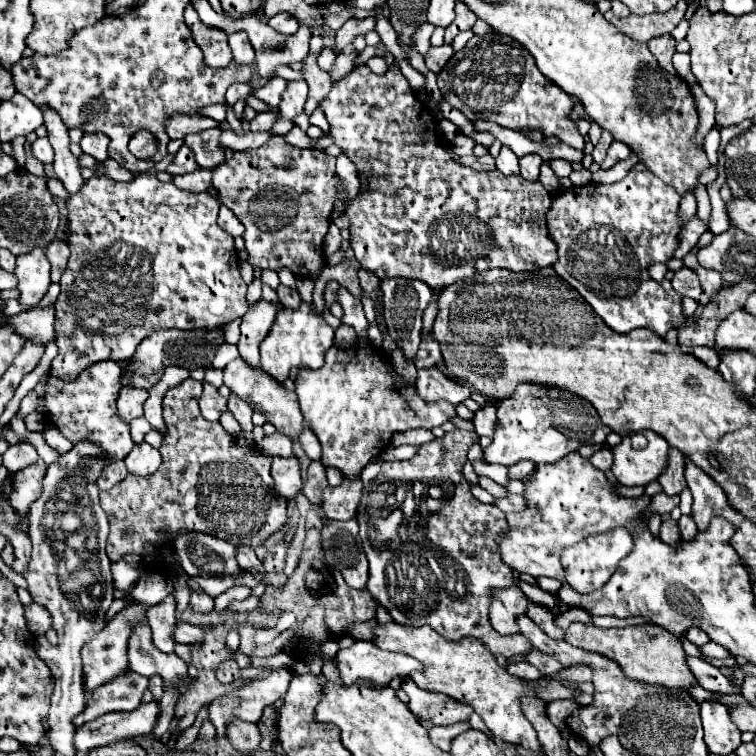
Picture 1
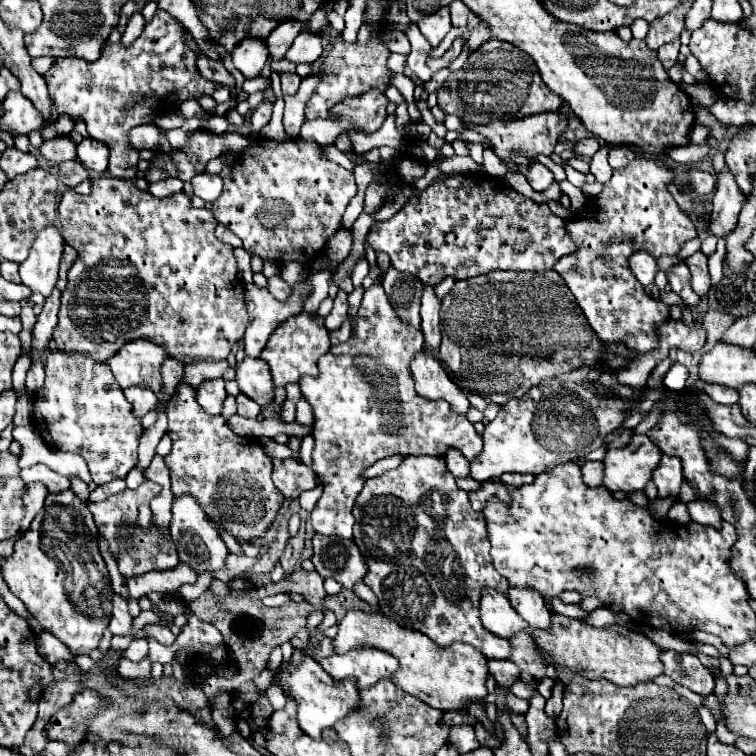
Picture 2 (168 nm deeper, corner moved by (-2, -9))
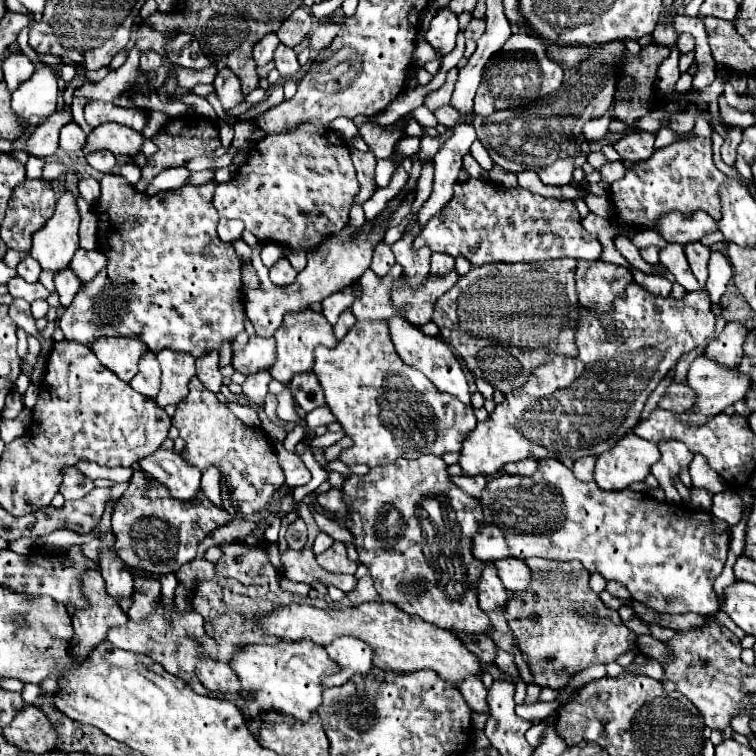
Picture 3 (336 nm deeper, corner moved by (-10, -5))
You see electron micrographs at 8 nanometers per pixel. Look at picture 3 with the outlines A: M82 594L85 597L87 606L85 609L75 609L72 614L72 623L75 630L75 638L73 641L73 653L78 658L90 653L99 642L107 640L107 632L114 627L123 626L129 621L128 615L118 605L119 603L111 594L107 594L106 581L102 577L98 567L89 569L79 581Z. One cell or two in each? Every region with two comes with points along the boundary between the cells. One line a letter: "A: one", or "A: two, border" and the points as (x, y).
A: one

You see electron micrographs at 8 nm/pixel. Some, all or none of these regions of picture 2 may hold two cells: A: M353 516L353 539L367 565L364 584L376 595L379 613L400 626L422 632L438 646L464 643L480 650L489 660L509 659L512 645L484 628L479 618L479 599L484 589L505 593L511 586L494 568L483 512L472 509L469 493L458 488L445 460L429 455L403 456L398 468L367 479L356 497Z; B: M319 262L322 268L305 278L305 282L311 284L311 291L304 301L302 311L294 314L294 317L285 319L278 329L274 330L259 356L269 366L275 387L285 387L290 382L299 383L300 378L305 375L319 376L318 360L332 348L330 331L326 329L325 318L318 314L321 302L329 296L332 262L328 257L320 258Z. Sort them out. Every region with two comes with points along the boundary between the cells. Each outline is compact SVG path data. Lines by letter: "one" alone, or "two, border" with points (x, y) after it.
A: one
B: one

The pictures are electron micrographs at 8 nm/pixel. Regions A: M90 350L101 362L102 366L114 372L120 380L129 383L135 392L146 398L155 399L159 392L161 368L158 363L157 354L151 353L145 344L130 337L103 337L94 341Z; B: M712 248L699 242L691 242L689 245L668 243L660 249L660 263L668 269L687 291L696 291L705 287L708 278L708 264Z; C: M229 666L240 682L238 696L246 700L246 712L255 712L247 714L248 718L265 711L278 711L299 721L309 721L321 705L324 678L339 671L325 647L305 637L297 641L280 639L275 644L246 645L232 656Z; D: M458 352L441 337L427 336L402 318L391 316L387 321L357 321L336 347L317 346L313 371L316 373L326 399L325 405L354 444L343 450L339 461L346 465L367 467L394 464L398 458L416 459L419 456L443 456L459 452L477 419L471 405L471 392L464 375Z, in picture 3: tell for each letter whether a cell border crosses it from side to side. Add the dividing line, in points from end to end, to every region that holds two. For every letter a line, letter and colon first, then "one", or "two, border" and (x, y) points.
A: two, border (148, 349), (140, 357), (137, 371), (129, 382)
B: two, border (684, 245), (687, 264), (700, 287)
C: one
D: two, border (387, 321), (389, 337), (396, 353), (408, 365), (420, 371), (440, 391), (470, 404)

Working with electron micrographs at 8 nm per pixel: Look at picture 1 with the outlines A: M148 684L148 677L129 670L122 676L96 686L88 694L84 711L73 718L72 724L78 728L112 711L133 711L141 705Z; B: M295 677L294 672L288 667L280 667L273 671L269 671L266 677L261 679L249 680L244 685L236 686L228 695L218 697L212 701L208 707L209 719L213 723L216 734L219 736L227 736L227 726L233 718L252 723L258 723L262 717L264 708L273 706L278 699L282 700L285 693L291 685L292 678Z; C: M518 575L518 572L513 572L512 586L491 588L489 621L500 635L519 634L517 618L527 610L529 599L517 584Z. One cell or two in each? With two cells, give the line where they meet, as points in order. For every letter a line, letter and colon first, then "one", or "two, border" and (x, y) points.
A: one
B: one
C: one

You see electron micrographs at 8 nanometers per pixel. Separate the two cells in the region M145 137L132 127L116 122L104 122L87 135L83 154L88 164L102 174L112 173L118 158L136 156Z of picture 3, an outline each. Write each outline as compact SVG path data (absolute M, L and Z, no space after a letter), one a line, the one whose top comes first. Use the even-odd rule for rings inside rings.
M104 122L87 135L82 152L88 155L98 150L109 150L114 157L129 159L138 154L144 140L142 133L132 130L132 127Z
M98 150L91 154L85 155L88 164L99 170L102 174L112 173L112 168L116 166L117 157L110 153L109 150Z

